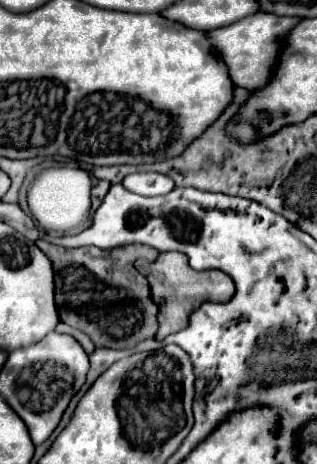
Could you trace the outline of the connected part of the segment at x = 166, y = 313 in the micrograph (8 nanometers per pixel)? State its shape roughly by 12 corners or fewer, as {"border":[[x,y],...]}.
{"border":[[181,252],[139,260],[159,306],[155,340],[183,330],[203,302],[229,302],[233,280],[197,272]]}

